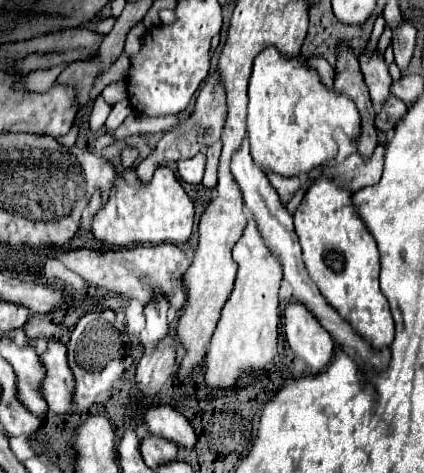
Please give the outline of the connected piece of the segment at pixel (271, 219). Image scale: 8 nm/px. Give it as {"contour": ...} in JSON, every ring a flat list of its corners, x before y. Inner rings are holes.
{"contour":[[248,139,242,141,240,149,232,155,232,161,230,161,230,171,242,191,242,197,244,197,244,205,246,209,256,217,256,223,258,223,258,229,264,237,264,241,268,243,270,251,282,261,282,269,284,269,284,279,292,285,292,297,302,301,314,315,316,319,322,323,322,327,332,335,332,339,344,347,344,349,352,349,358,353,360,357,360,363,366,365,366,367,374,367,378,371,384,371,388,367,388,361,390,361,390,349,376,349,370,347,368,341,364,341,360,335,356,335,356,331,352,331,352,327,340,319,340,315,336,315,336,309,320,295,318,287,312,283,306,267,304,267,304,261,302,261,302,251,300,251,300,243,298,243,298,237,294,233,294,223,292,223,292,215,286,211,286,207,280,203,280,197,278,193,272,189,272,185,268,183,268,177,264,175,264,171,254,163,252,155,250,155,250,147,248,147]]}

